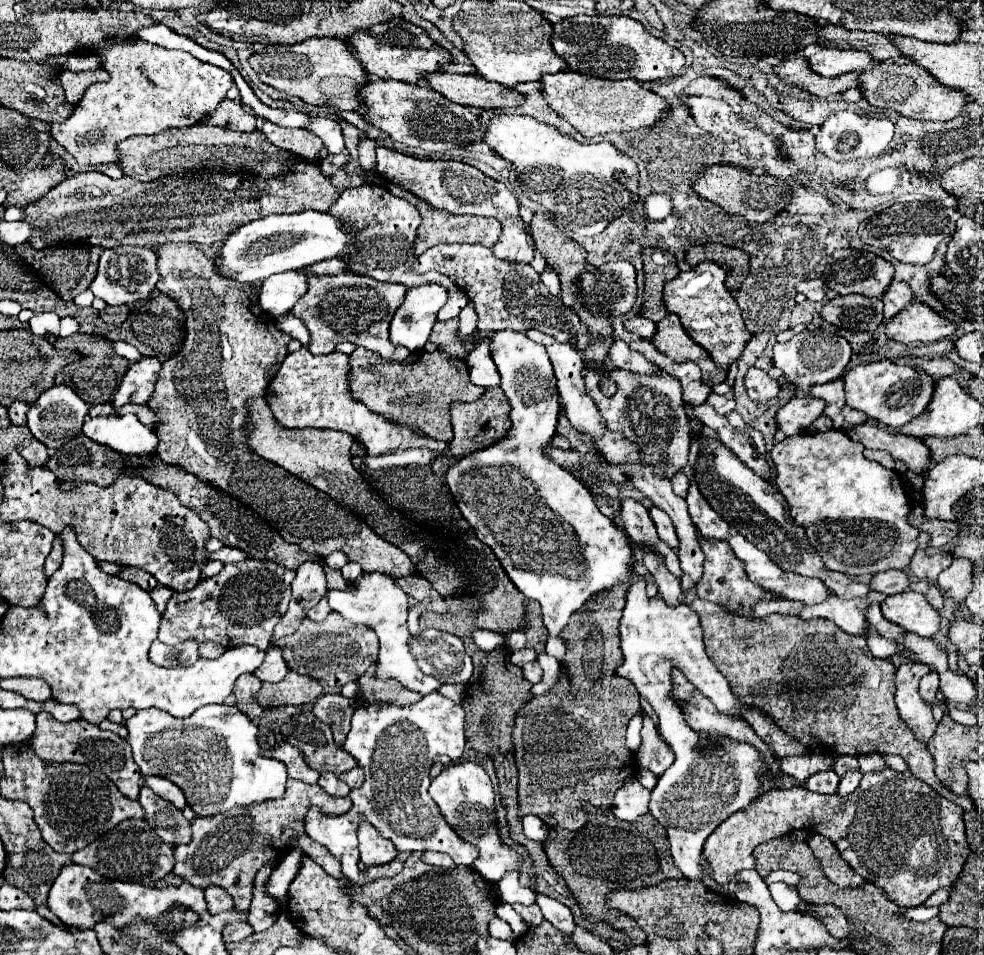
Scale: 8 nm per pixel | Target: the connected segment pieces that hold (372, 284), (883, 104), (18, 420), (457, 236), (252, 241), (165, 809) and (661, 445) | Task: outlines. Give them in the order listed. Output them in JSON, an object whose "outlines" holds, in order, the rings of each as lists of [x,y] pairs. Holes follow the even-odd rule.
{"outlines":[[[[356,274],[308,276],[308,290],[298,300],[292,314],[300,318],[310,330],[312,354],[330,354],[334,350],[350,355],[357,346],[364,346],[384,358],[404,358],[410,352],[388,340],[388,326],[394,312],[404,302],[406,290],[408,288],[404,284],[378,282],[368,276],[356,276]]],[[[886,60],[880,62],[864,72],[858,74],[858,88],[862,90],[862,96],[868,100],[870,106],[884,108],[884,110],[896,110],[898,114],[906,118],[918,118],[918,120],[932,120],[932,122],[944,122],[952,120],[960,114],[966,100],[962,92],[952,92],[952,88],[944,88],[942,84],[936,84],[928,72],[922,68],[916,68],[916,64],[906,62],[894,62]]],[[[16,402],[8,408],[8,414],[10,414],[10,422],[16,424],[16,426],[24,426],[26,424],[26,412],[28,412],[28,404],[24,402]]],[[[386,182],[386,190],[392,192],[394,196],[398,198],[404,198],[408,202],[414,202],[414,206],[420,210],[420,216],[422,216],[422,224],[418,228],[418,238],[414,242],[414,252],[416,256],[424,254],[428,248],[440,244],[440,242],[466,242],[466,244],[482,244],[482,246],[494,246],[496,240],[500,238],[500,222],[498,220],[492,220],[492,218],[480,218],[480,216],[456,216],[456,214],[450,214],[450,212],[444,212],[444,210],[436,210],[432,208],[428,202],[424,202],[422,198],[418,198],[416,194],[404,190],[402,186],[398,184],[390,184]]],[[[300,212],[300,214],[270,214],[266,218],[244,224],[230,232],[218,248],[214,248],[214,270],[236,282],[260,282],[272,274],[300,270],[328,258],[340,258],[352,234],[340,228],[340,220],[326,212]]],[[[146,788],[140,790],[138,802],[146,810],[146,822],[162,838],[164,844],[178,846],[188,844],[192,840],[190,822],[176,806],[168,804],[166,800],[160,800],[158,796],[152,796],[152,792],[148,792]]],[[[606,370],[606,372],[584,372],[584,382],[590,396],[596,400],[608,430],[620,432],[626,440],[632,440],[644,452],[648,464],[662,464],[668,478],[674,478],[686,468],[690,450],[688,414],[682,402],[680,382],[660,370],[660,376],[634,376],[628,370]],[[610,376],[618,384],[618,392],[608,398],[600,392],[600,380]]]]}

